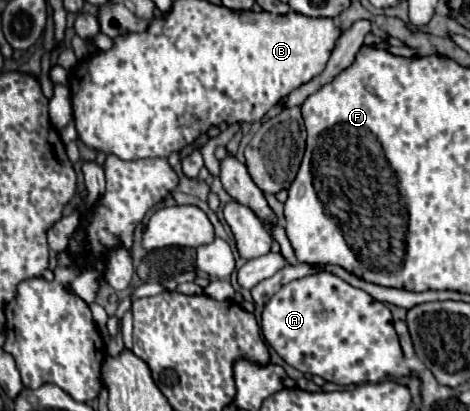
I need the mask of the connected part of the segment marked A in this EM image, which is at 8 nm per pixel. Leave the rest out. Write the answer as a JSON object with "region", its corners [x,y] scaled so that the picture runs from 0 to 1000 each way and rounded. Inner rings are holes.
{"region":[[[687,662],[666,667],[628,686],[615,686],[577,725],[560,754],[560,818],[572,842],[623,895],[649,910],[674,910],[696,929],[738,939],[768,929],[811,929],[828,920],[874,915],[874,900],[862,886],[862,866],[836,798],[832,759],[815,735],[802,735],[777,706],[751,701],[713,667]]]}

